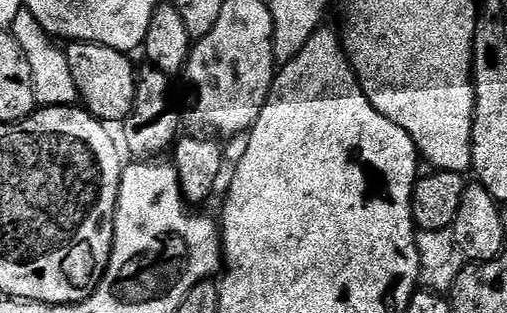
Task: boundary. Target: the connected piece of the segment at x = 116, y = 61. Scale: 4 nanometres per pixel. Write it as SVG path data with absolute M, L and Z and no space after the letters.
M73 41L66 46L69 71L73 71L73 83L77 83L79 101L92 117L104 123L122 123L133 111L137 91L137 68L128 54L113 47L94 45L88 41Z

